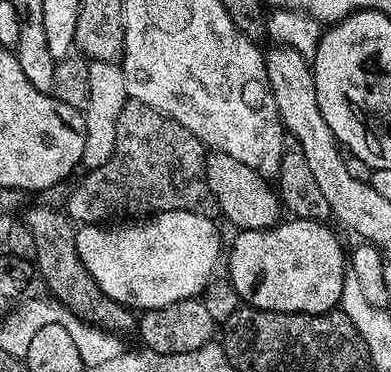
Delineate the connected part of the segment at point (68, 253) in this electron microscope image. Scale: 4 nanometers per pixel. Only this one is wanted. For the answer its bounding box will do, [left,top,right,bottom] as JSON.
[23,208,138,334]

